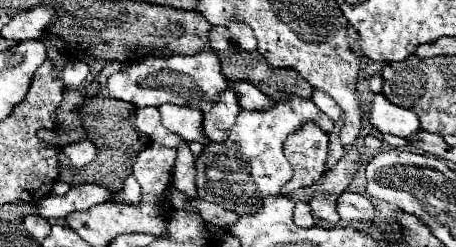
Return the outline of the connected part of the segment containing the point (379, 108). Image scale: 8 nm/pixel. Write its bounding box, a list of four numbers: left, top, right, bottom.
[369,93,421,138]

